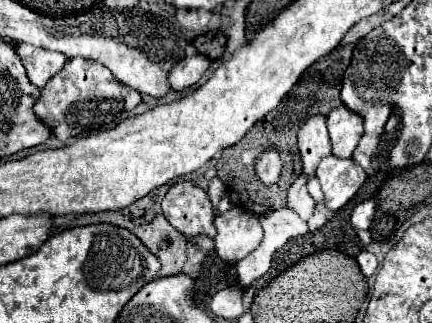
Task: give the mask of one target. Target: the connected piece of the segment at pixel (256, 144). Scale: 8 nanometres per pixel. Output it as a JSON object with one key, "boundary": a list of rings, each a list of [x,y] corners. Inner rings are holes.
{"boundary":[[[345,44],[341,48],[337,46],[327,56],[323,56],[319,62],[315,62],[311,68],[307,68],[307,72],[303,72],[303,76],[299,78],[299,84],[291,88],[291,92],[283,98],[283,104],[275,108],[275,112],[269,112],[263,120],[259,120],[259,124],[255,124],[255,128],[251,128],[251,132],[247,132],[247,136],[239,140],[239,144],[229,146],[221,152],[221,158],[217,160],[217,176],[227,184],[227,188],[231,186],[231,190],[239,192],[241,208],[251,210],[255,214],[267,214],[267,210],[285,206],[287,188],[301,176],[301,164],[303,164],[299,156],[299,146],[297,146],[297,130],[307,118],[315,114],[327,116],[329,108],[335,108],[341,104],[339,100],[339,92],[343,84],[341,80],[343,80],[343,72],[351,64],[353,48],[355,44]],[[273,146],[279,150],[279,156],[283,160],[283,170],[281,170],[277,186],[275,184],[265,186],[255,172],[255,162],[265,150]]]}

